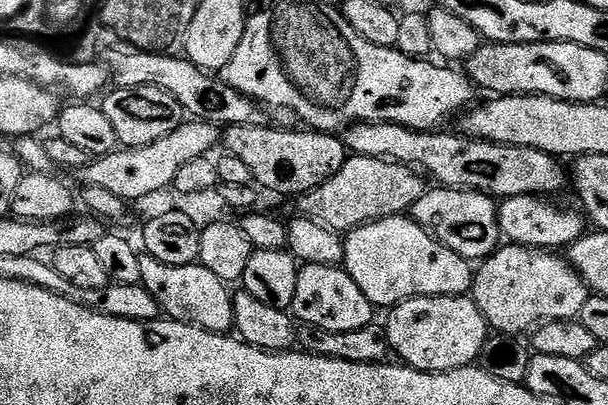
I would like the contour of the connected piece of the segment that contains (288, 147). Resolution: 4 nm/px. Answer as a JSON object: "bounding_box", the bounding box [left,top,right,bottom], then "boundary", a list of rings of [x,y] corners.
{"bounding_box":[224,124,347,195],"boundary":[[[260,124],[227,125],[224,129],[224,145],[230,148],[227,149],[229,156],[240,159],[244,167],[248,167],[251,178],[263,190],[266,188],[274,193],[293,195],[309,193],[336,175],[347,159],[346,142],[341,136],[317,131],[297,133],[294,129],[266,128],[265,124]]]}

